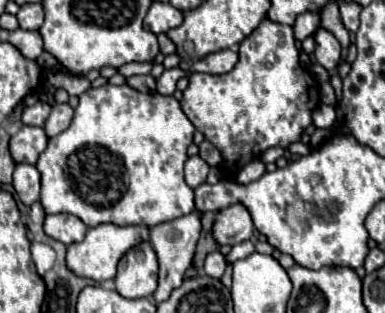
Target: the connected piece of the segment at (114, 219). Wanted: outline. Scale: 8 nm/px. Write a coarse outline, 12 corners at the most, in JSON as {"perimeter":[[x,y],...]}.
{"perimeter":[[84,92],[36,164],[46,214],[194,212],[174,96]]}

